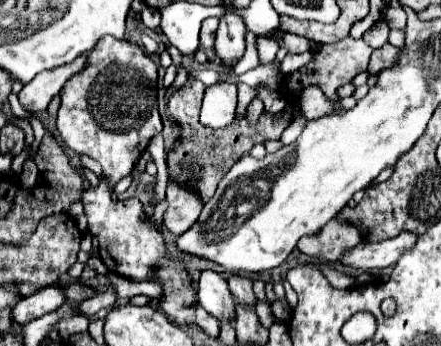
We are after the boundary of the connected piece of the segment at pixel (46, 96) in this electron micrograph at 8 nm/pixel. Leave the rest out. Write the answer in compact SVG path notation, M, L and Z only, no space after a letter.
M84 55L78 57L78 61L72 61L70 65L62 65L62 69L54 69L50 73L38 73L38 77L26 83L18 95L22 107L34 115L44 113L50 99L58 95L64 81L70 79L70 75L78 73L82 67L84 67Z

